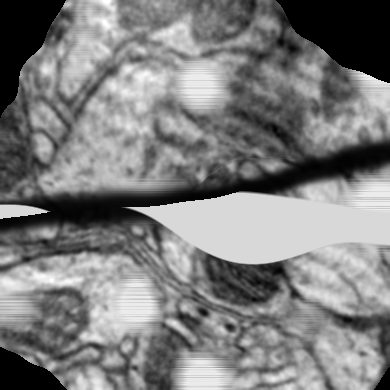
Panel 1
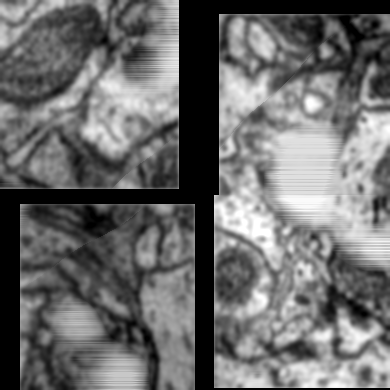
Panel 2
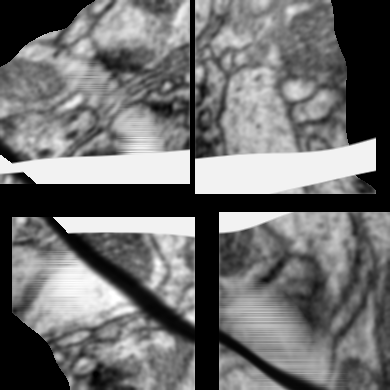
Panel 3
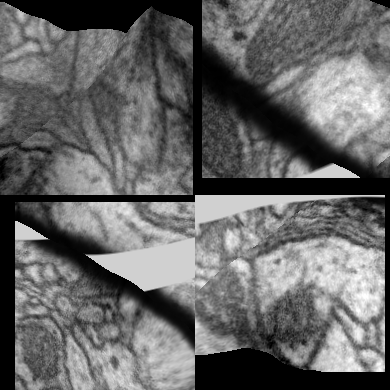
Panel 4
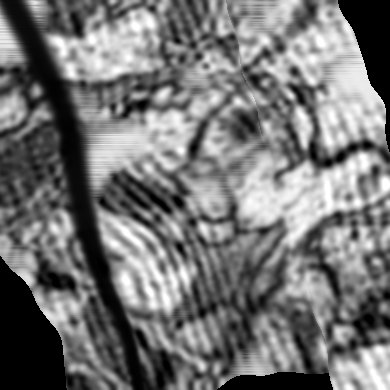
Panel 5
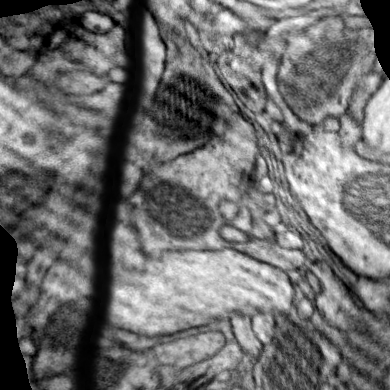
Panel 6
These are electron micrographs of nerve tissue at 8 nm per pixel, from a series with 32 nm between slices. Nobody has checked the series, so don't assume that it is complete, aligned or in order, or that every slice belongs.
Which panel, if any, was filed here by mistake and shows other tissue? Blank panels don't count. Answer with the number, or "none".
none

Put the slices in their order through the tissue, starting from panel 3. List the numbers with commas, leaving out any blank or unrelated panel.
3, 1, 6, 2, 5, 4

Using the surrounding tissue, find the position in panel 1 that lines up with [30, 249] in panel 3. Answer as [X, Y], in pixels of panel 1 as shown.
[318, 347]

